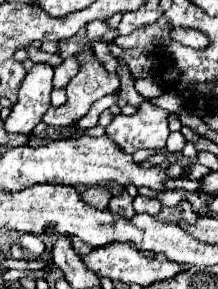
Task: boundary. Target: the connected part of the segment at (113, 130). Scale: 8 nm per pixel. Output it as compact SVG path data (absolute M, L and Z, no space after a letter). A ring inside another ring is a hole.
M141 103L135 115L117 115L107 127L107 135L129 153L139 149L159 149L165 147L169 135L167 117L169 111L153 107L151 103Z

